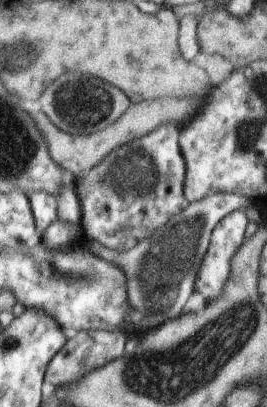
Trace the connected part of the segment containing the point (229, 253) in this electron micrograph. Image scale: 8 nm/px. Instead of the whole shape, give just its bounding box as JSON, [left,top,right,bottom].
[195,209,250,306]

